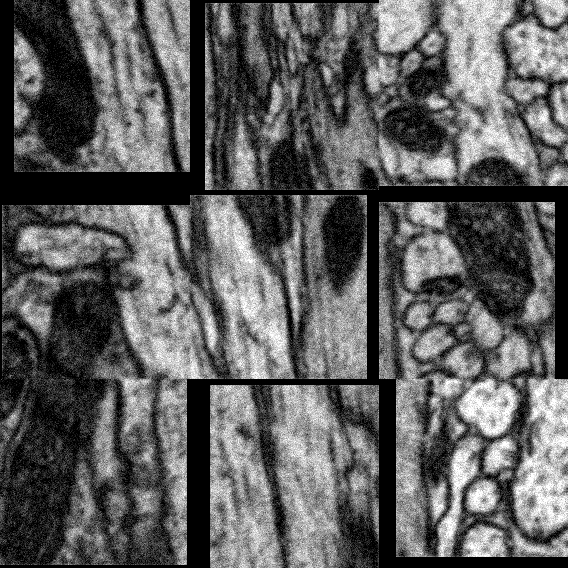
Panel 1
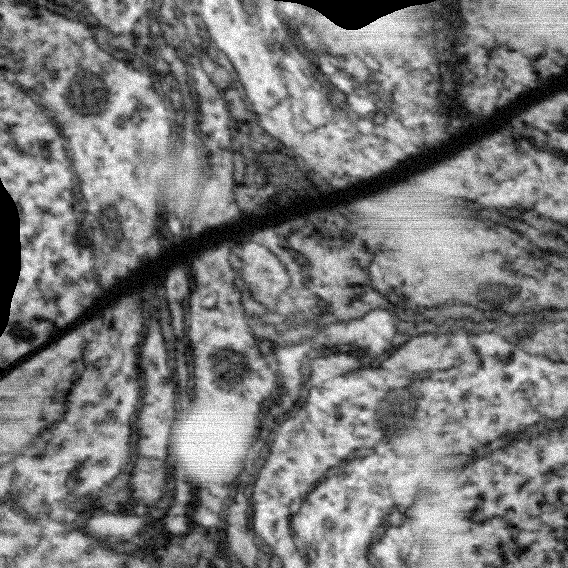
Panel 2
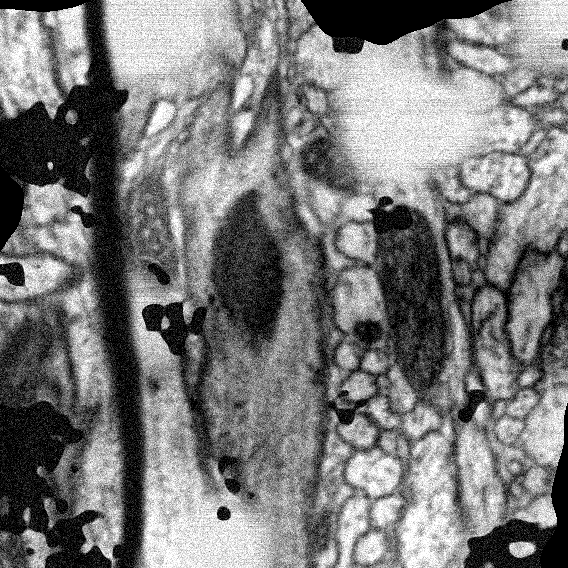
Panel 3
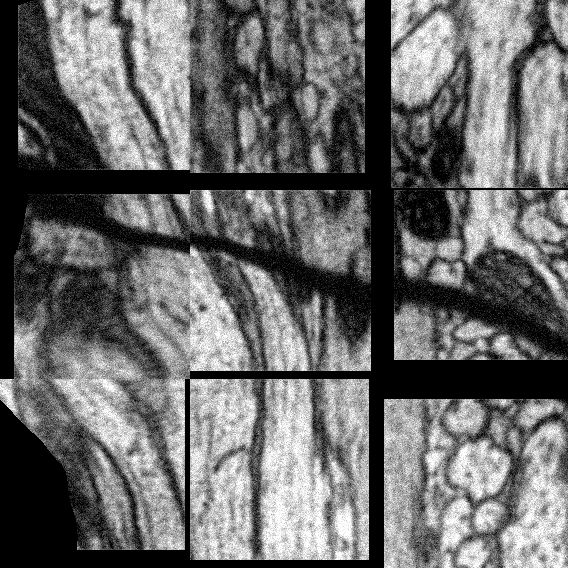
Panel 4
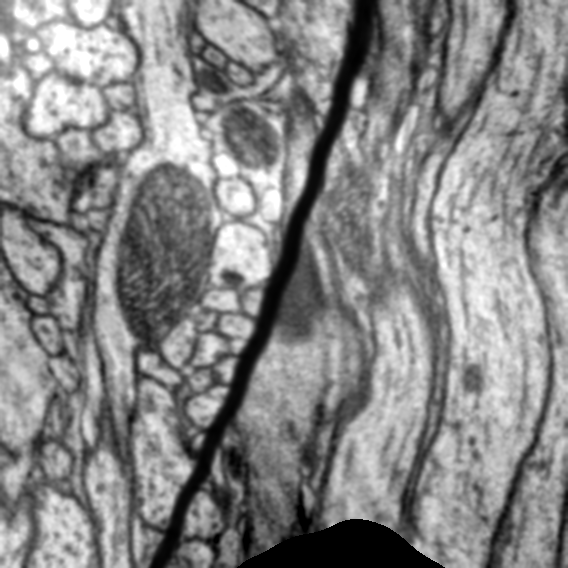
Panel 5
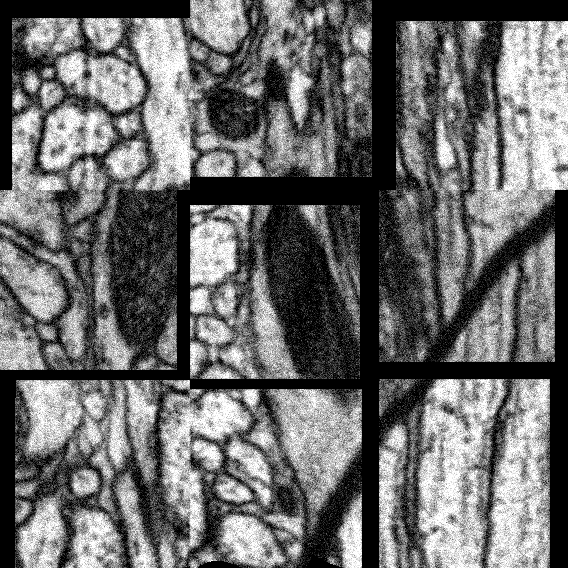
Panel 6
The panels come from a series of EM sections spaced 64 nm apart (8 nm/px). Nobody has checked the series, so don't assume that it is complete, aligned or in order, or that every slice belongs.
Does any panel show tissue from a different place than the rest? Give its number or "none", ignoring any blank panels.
2

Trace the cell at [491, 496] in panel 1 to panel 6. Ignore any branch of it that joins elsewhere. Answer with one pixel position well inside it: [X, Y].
[230, 490]

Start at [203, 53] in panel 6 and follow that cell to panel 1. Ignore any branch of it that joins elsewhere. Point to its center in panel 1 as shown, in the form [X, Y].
[411, 62]

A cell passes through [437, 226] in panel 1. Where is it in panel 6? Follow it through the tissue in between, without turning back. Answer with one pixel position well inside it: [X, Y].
[216, 167]

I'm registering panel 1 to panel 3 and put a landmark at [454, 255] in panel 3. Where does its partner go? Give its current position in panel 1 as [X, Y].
[545, 214]

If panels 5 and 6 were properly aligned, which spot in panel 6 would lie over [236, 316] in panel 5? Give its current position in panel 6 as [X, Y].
[208, 318]

